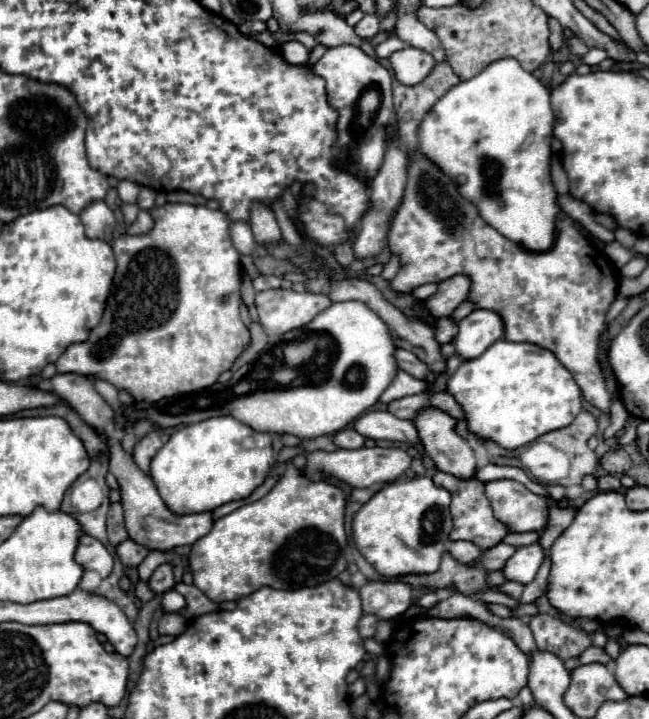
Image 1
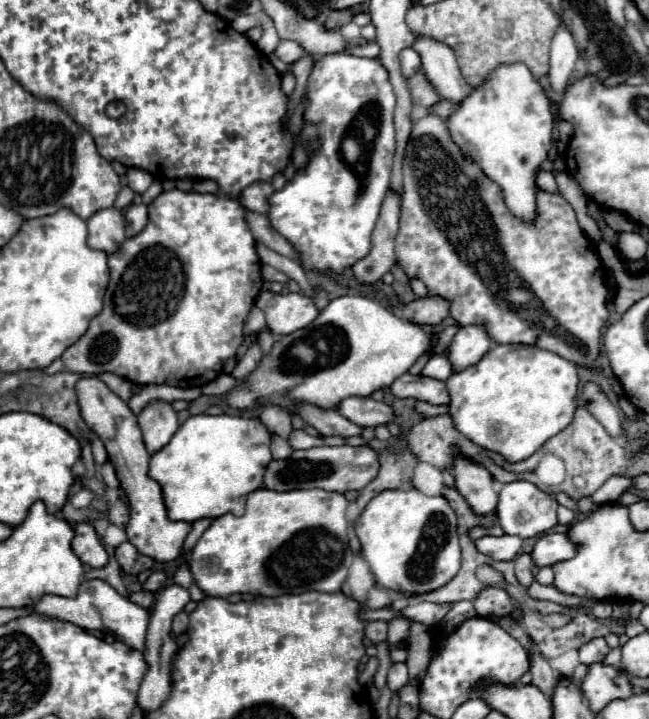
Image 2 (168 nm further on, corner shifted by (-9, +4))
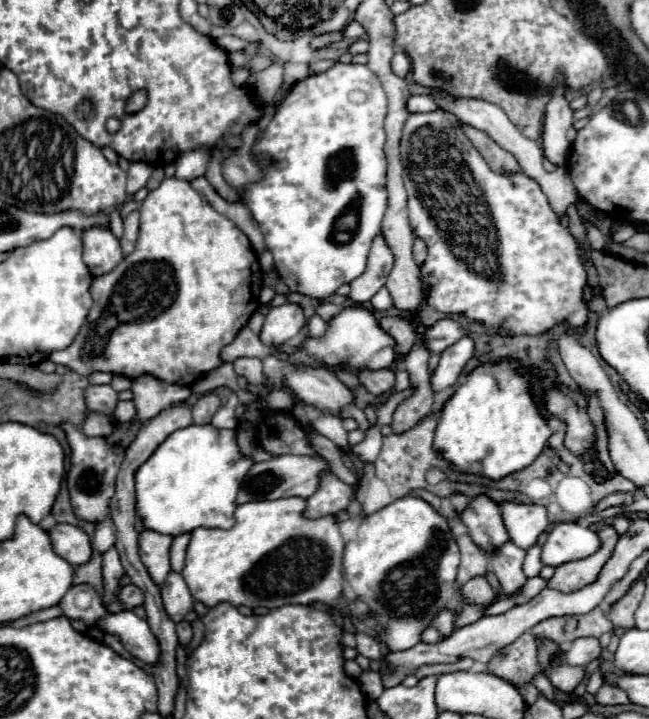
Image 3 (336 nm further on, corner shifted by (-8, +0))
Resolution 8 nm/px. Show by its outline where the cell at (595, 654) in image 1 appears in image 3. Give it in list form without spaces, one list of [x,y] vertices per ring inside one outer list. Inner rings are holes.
[[[586,636],[586,638],[576,638],[570,646],[570,650],[566,652],[566,662],[570,666],[586,666],[592,660],[596,660],[600,656],[600,640]]]

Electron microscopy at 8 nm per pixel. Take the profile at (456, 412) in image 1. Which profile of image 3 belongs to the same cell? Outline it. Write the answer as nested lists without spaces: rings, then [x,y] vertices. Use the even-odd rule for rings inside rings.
[[[362,368],[362,370],[358,370],[356,376],[358,376],[360,384],[372,394],[380,394],[394,384],[392,370],[366,370],[366,368]]]

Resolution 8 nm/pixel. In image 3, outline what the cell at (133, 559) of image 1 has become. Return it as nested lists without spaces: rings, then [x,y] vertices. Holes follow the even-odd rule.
[[[110,548],[102,554],[102,582],[106,592],[114,592],[120,584],[120,578],[124,576],[124,568],[120,564],[120,556],[116,548]]]

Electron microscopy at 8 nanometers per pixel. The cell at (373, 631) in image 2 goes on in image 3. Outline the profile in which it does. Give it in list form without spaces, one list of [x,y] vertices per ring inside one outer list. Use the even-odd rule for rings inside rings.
[[[356,634],[356,650],[358,650],[358,654],[366,656],[368,660],[378,660],[382,656],[378,640],[374,640],[366,634]]]

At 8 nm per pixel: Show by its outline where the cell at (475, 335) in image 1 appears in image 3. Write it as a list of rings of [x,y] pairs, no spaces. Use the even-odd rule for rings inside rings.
[[[464,336],[454,346],[448,346],[440,354],[440,362],[434,368],[434,372],[430,372],[432,392],[452,388],[458,382],[458,376],[462,374],[462,368],[468,364],[472,354],[474,354],[474,342],[470,336]]]

